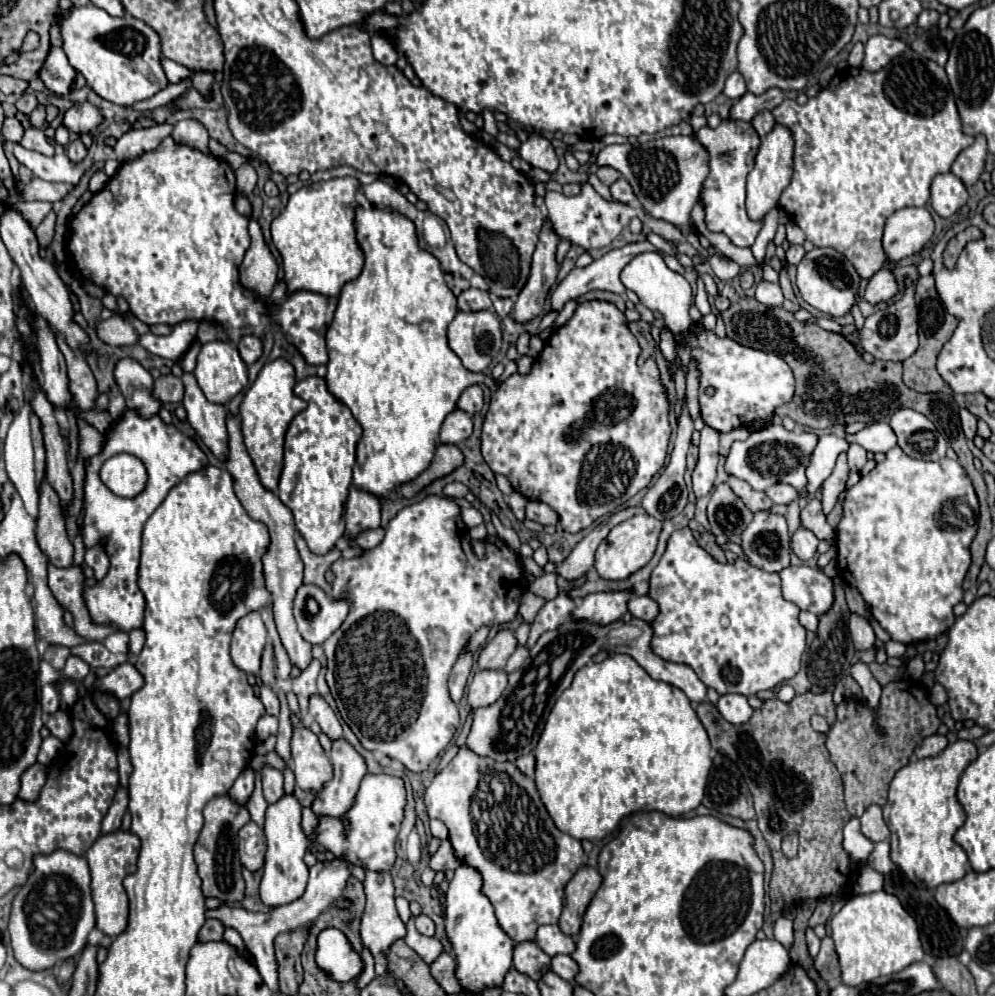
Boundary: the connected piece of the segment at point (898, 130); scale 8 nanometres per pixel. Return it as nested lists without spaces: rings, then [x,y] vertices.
[[[908,53],[892,59],[876,73],[856,67],[838,71],[830,85],[808,99],[806,105],[784,99],[772,115],[778,125],[790,129],[794,139],[794,175],[778,205],[816,247],[832,247],[846,255],[862,279],[870,279],[888,261],[882,249],[886,219],[904,207],[924,207],[930,197],[932,179],[938,173],[948,173],[958,151],[974,143],[974,137],[962,131],[944,67],[934,61],[908,59]]]

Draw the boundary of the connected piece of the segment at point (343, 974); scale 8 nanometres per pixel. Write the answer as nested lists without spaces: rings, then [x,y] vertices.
[[[324,929],[318,935],[316,959],[324,971],[334,975],[334,979],[352,979],[354,975],[362,973],[362,961],[358,953],[338,929]]]

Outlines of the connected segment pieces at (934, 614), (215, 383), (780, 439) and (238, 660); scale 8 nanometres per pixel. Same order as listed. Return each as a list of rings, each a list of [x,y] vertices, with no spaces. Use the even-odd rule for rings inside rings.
[[[896,445],[890,451],[886,451],[884,461],[876,463],[876,467],[868,475],[864,475],[854,487],[850,487],[846,491],[844,515],[842,515],[842,519],[840,519],[838,527],[836,527],[836,535],[838,535],[838,541],[836,541],[836,547],[838,547],[838,575],[840,575],[842,581],[846,581],[848,585],[852,585],[852,587],[856,587],[860,591],[860,595],[864,597],[866,605],[870,607],[870,613],[874,615],[874,619],[880,623],[880,627],[884,631],[888,631],[888,635],[894,641],[910,645],[910,643],[918,643],[918,641],[936,639],[938,635],[946,633],[954,625],[952,607],[956,603],[960,603],[962,595],[964,595],[962,581],[964,581],[964,575],[966,575],[966,571],[970,567],[970,543],[972,543],[972,539],[976,535],[976,529],[978,529],[976,515],[978,515],[978,499],[976,499],[972,481],[968,479],[966,471],[962,469],[962,465],[958,461],[952,461],[948,457],[942,457],[938,461],[912,459]]]
[[[222,341],[202,345],[194,375],[206,399],[218,405],[230,403],[248,385],[246,363],[242,363],[238,349]]]
[[[768,425],[760,431],[752,431],[746,441],[734,441],[730,453],[726,455],[724,469],[728,475],[750,483],[756,491],[766,491],[780,481],[792,485],[796,491],[802,491],[808,483],[806,467],[810,465],[810,455],[816,443],[818,435],[812,431],[786,431],[782,425]]]
[[[250,611],[242,619],[238,619],[230,647],[230,655],[236,667],[240,667],[244,673],[258,675],[264,643],[266,643],[266,627],[258,611]]]

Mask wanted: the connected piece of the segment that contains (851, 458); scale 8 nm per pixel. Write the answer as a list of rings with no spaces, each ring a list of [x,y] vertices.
[[[852,443],[850,449],[848,449],[848,465],[850,465],[852,471],[860,473],[862,467],[866,465],[866,449],[856,445],[856,443]]]

